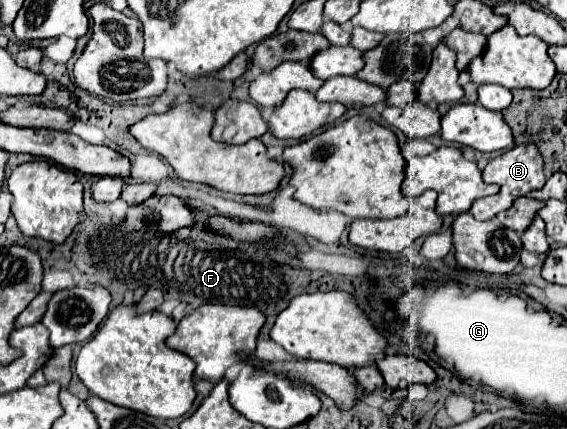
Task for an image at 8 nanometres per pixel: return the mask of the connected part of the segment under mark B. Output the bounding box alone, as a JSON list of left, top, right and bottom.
[469,143,545,221]

